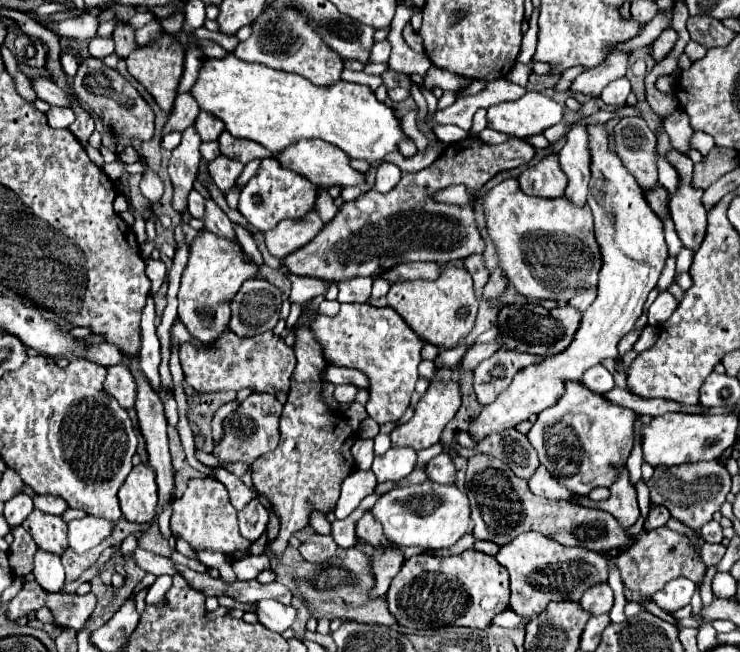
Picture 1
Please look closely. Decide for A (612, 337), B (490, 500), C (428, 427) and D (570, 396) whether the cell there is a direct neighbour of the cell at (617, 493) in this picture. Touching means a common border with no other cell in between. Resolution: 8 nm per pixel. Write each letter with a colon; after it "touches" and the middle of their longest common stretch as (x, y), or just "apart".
A: apart
B: touches (606, 512)
C: apart
D: touches (617, 476)

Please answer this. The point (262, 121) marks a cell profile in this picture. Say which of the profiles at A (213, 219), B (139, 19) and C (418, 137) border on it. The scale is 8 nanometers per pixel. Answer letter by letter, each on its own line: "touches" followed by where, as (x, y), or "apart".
A: apart
B: apart
C: touches (402, 129)

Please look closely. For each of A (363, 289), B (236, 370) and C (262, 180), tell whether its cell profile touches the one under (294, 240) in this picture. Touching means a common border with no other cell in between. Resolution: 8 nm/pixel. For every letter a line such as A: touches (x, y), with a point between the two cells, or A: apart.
A: apart
B: apart
C: touches (289, 219)

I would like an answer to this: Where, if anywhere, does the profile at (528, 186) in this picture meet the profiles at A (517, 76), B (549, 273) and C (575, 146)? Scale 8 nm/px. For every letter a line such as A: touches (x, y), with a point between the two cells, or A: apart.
A: apart
B: touches (535, 195)
C: touches (562, 172)

